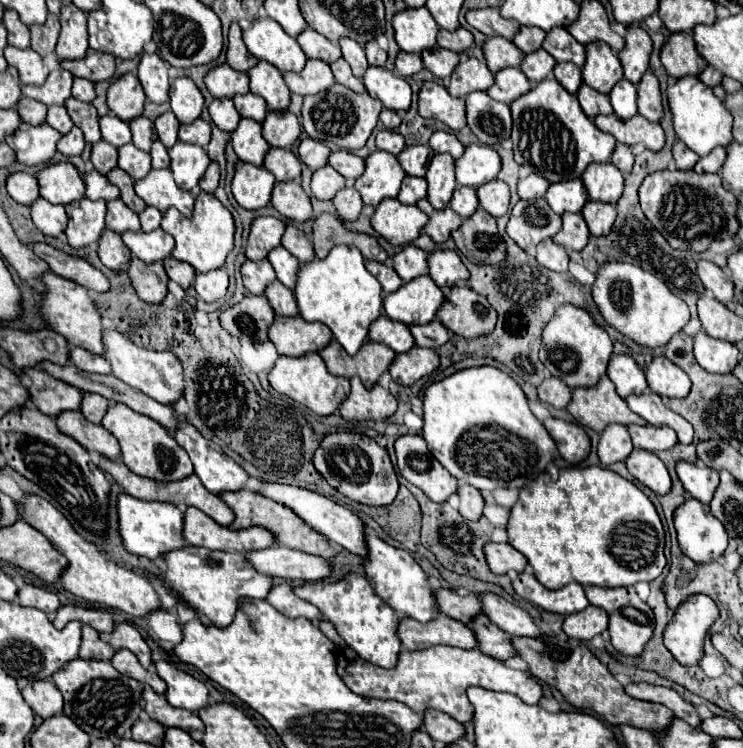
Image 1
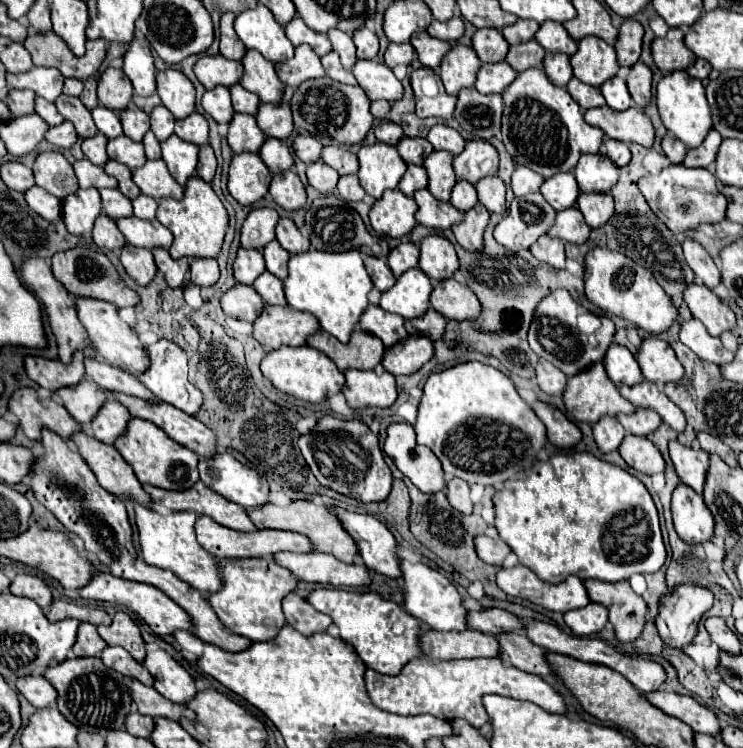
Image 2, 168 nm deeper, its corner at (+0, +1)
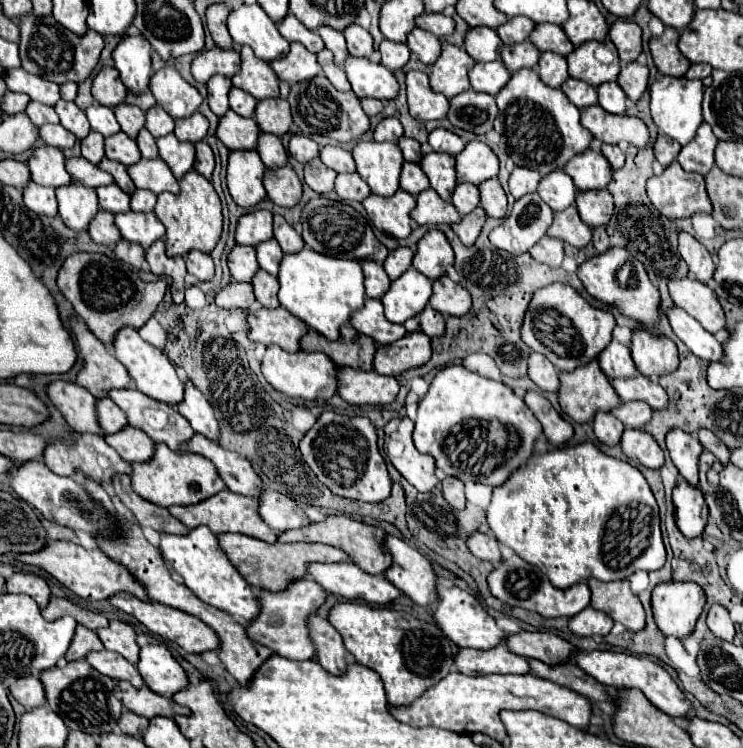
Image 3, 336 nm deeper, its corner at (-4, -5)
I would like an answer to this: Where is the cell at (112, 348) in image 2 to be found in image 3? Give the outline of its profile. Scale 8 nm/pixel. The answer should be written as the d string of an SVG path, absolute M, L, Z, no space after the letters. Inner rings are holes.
M121 329L121 333L117 333L117 337L113 341L113 349L115 349L117 359L127 367L129 375L133 377L133 387L137 391L153 397L155 401L167 403L171 407L175 407L183 401L185 383L179 379L173 363L167 359L167 355L163 351L159 351L153 345L149 345L147 341L143 341L135 329Z

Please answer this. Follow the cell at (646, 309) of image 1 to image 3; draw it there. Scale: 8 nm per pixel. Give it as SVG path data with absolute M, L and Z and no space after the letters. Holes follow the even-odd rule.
M611 247L601 255L595 255L579 265L577 275L589 295L605 305L615 305L623 315L635 319L641 325L653 325L659 317L659 293L649 281L645 267L631 253L621 247Z

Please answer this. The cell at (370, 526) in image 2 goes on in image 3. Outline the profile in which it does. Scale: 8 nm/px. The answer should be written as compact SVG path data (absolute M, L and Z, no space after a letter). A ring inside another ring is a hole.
M387 535L387 549L393 553L393 567L385 571L385 577L411 597L417 605L431 605L437 601L437 575L431 563L409 543Z

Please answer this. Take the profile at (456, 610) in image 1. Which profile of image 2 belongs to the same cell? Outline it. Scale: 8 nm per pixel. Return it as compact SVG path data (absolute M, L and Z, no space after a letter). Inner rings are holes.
M481 609L481 611L467 611L467 625L471 629L477 629L477 631L483 631L483 633L501 633L501 631L521 631L523 629L523 623L519 617L507 613L505 609Z

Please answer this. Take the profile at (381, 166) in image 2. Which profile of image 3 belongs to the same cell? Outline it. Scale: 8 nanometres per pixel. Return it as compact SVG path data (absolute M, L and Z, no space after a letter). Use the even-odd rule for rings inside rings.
M359 141L353 147L353 159L357 165L357 173L367 181L371 193L389 197L399 189L399 173L403 157L397 143Z

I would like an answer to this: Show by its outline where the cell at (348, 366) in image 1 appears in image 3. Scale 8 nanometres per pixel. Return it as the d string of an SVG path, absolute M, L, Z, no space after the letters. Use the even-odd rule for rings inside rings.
M345 323L339 331L339 337L335 341L329 341L321 337L315 329L309 329L301 341L303 351L321 351L325 353L335 365L353 367L371 371L373 369L373 357L375 357L375 341L367 335L355 331L349 323Z

